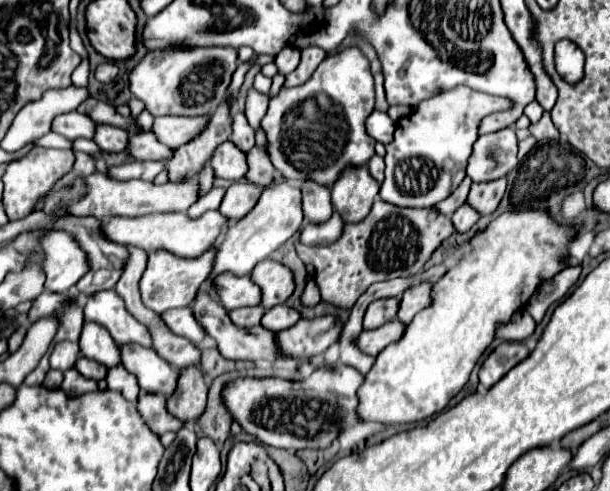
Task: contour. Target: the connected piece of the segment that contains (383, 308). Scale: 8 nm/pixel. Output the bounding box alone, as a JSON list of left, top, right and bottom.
[365,298,399,330]

